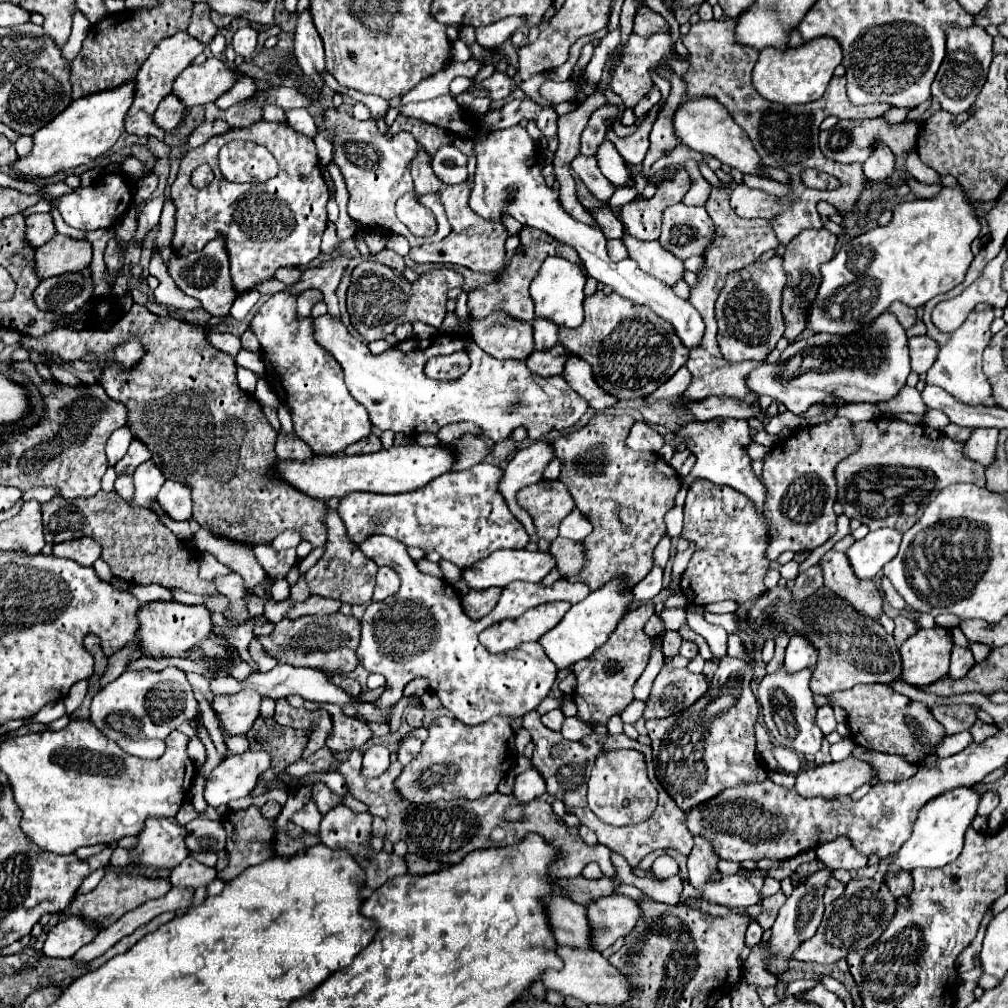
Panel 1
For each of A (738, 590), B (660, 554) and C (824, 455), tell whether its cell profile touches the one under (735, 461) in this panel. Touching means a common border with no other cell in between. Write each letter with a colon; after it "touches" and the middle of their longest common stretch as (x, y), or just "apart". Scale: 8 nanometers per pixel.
A: touches (732, 489)
B: apart
C: touches (765, 490)

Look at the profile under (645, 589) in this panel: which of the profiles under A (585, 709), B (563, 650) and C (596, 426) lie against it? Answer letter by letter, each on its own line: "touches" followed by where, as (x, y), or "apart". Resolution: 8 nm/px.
A: touches (641, 603)
B: touches (631, 598)
C: touches (642, 578)

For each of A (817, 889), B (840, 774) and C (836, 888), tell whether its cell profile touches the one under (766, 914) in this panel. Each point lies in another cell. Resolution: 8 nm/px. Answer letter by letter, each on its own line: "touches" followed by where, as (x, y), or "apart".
A: touches (778, 912)
B: apart
C: apart

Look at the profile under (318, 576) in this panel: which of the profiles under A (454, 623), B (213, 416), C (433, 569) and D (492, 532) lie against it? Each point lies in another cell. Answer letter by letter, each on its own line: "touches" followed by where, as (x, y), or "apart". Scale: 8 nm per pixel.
A: touches (368, 557)
B: touches (326, 526)
C: apart
D: touches (346, 529)

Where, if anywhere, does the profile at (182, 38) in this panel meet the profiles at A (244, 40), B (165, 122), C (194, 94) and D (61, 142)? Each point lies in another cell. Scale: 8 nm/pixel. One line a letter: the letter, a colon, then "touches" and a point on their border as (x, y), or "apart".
A: apart
B: touches (154, 112)
C: touches (178, 74)
D: touches (129, 107)

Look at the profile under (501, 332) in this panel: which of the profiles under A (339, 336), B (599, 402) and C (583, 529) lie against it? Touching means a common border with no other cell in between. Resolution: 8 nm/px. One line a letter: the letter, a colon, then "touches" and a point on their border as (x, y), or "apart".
A: touches (491, 355)
B: apart
C: apart

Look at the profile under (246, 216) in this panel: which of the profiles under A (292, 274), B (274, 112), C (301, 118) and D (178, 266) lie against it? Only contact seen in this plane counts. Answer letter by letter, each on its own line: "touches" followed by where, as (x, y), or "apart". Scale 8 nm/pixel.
A: touches (287, 265)
B: touches (273, 121)
C: touches (299, 131)
D: touches (226, 253)

